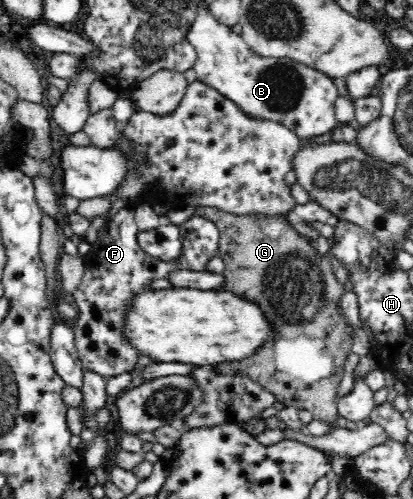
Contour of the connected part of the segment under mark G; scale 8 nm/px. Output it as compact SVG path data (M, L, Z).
M197 207L193 211L194 216L203 217L204 219L208 219L208 221L214 223L216 228L218 228L221 243L220 247L218 247L218 255L223 259L225 263L225 269L223 271L224 278L224 288L226 290L230 290L234 294L238 294L240 296L244 296L244 298L248 298L256 301L256 303L260 304L262 310L264 310L264 314L266 317L270 319L270 325L276 328L276 335L274 335L274 339L270 339L264 347L260 347L252 357L248 357L248 359L244 359L244 361L236 361L235 363L221 363L221 365L216 366L217 369L221 373L226 373L227 375L248 375L254 381L258 382L262 387L265 387L266 390L272 392L276 395L276 399L282 403L284 403L288 407L293 407L296 409L307 409L313 413L313 419L318 419L318 421L322 421L322 423L329 424L329 431L333 432L335 429L338 429L338 419L339 413L337 412L337 401L338 401L338 387L340 385L340 380L343 377L344 371L344 359L346 355L350 352L350 343L352 339L352 331L354 329L348 328L346 324L344 324L344 320L342 320L342 316L340 316L340 310L338 310L338 306L336 306L339 297L344 294L344 288L342 285L338 284L334 279L331 270L331 263L326 260L325 257L321 257L318 252L316 252L316 247L310 245L307 241L305 241L304 237L294 231L289 222L286 219L286 216L282 215L246 215L246 217L238 217L237 215L230 215L229 213L224 213L223 211L218 211L213 207Z

